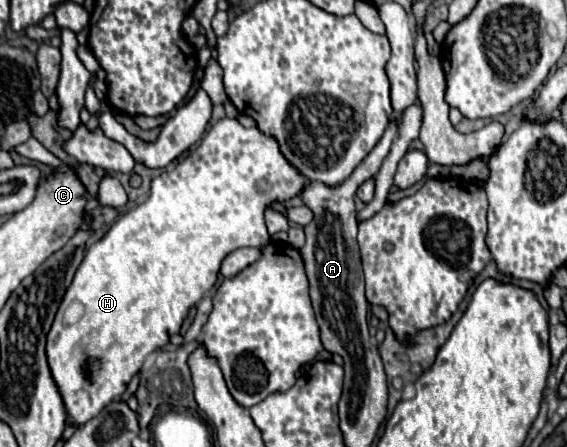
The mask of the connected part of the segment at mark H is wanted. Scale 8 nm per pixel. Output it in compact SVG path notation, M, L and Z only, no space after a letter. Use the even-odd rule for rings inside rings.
M223 118L217 124L213 124L211 130L201 140L201 144L181 164L177 164L169 172L163 172L161 176L157 176L151 182L151 194L149 194L149 198L143 204L135 206L125 216L121 216L101 240L97 240L95 244L89 246L83 262L79 264L79 268L75 272L75 278L73 278L71 286L67 288L67 292L65 292L61 304L59 304L59 310L55 314L53 326L51 326L49 334L47 334L47 364L49 364L51 376L53 376L53 380L55 380L57 388L59 388L59 394L61 394L65 410L67 410L67 420L65 420L67 426L75 426L75 428L83 426L85 422L89 422L91 418L95 418L101 412L101 408L105 408L105 404L109 404L111 400L119 398L127 390L127 384L131 382L131 378L141 370L143 360L151 352L155 352L157 348L165 346L169 342L169 334L177 334L179 332L181 322L187 316L189 308L193 304L197 304L207 290L213 288L213 284L217 282L221 260L229 252L233 252L237 248L265 246L271 240L271 236L267 232L267 226L265 226L265 220L263 220L265 208L273 200L287 200L287 198L297 196L301 192L303 184L305 184L305 178L281 156L281 152L277 148L277 140L273 140L271 136L261 134L259 128L243 128L237 118Z

